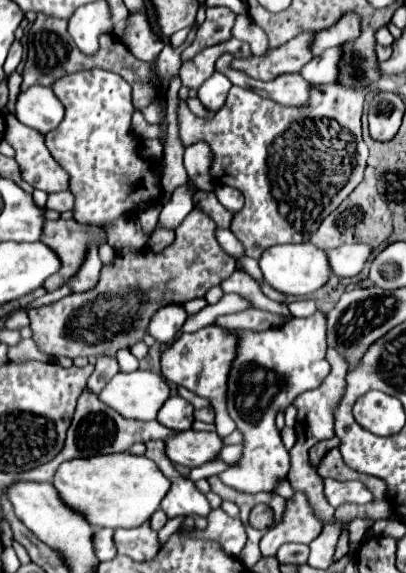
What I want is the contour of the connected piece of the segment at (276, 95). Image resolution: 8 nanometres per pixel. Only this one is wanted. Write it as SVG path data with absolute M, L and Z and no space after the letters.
M224 53L218 63L216 63L216 71L220 71L222 75L226 75L234 85L250 89L254 93L258 93L260 97L272 99L284 107L304 107L310 101L310 85L304 83L300 73L292 73L292 75L280 75L274 81L258 81L252 79L250 75L246 75L244 71L238 71L232 67L232 55Z

